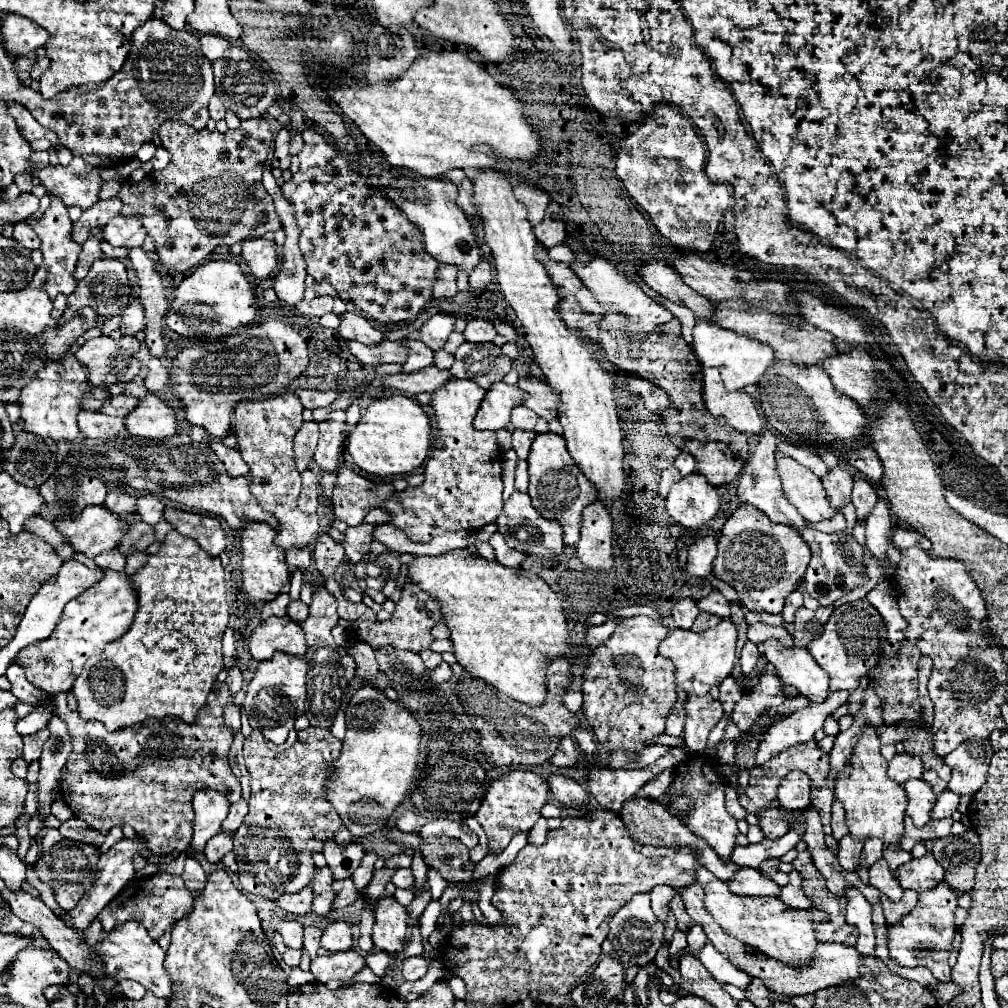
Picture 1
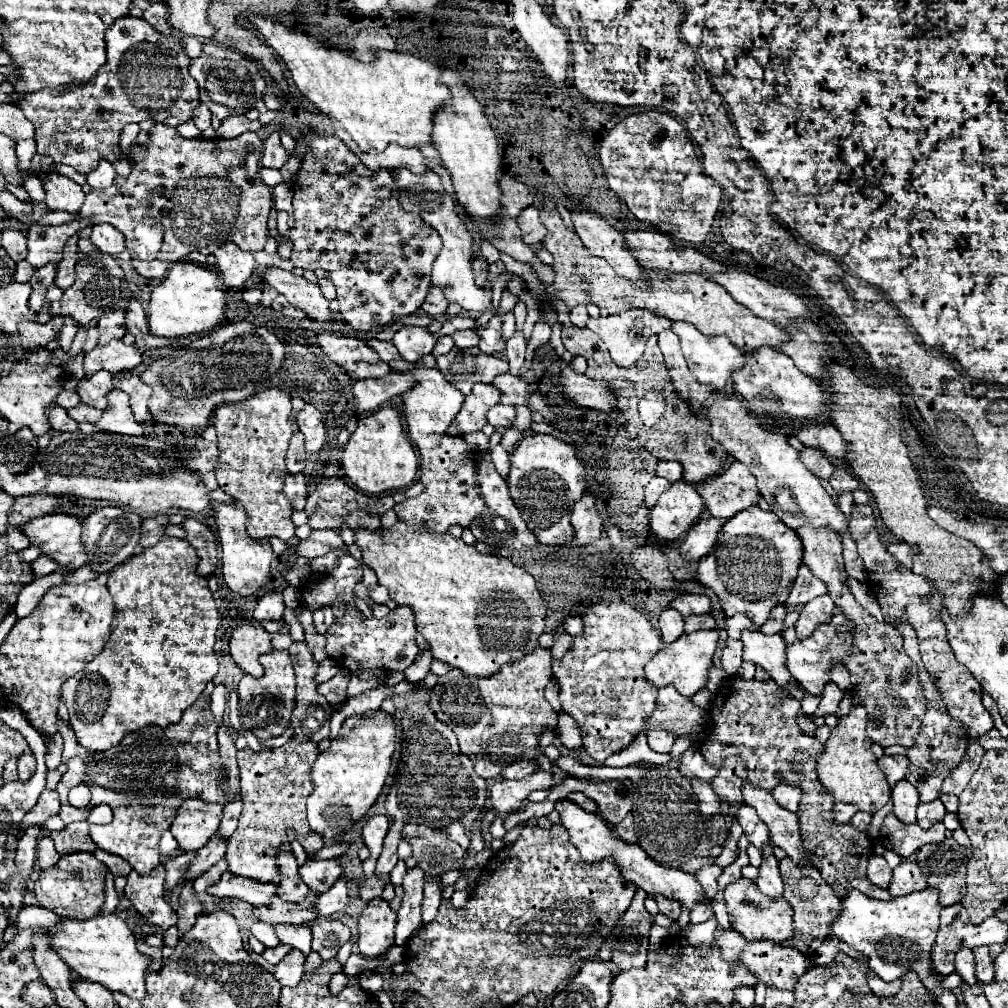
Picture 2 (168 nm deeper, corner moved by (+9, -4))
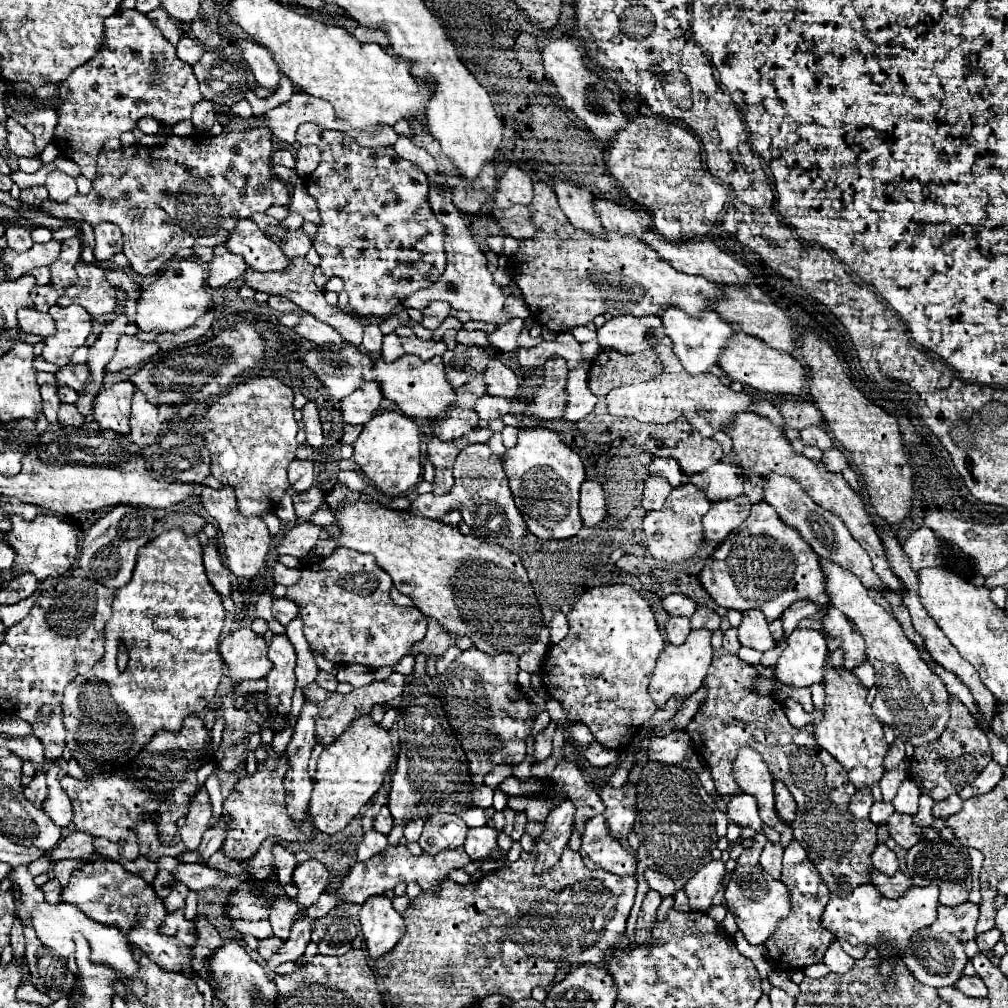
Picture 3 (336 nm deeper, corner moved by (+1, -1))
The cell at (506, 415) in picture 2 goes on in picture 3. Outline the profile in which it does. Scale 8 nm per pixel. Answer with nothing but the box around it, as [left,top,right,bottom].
[475,397,511,419]

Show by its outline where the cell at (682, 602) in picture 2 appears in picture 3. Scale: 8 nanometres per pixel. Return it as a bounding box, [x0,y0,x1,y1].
[663,593,697,617]

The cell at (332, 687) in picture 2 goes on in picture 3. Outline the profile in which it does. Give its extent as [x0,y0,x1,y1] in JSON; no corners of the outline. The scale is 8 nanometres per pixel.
[317,671,339,691]

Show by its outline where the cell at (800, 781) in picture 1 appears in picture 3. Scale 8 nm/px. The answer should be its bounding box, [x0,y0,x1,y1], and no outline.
[775,781,797,823]

